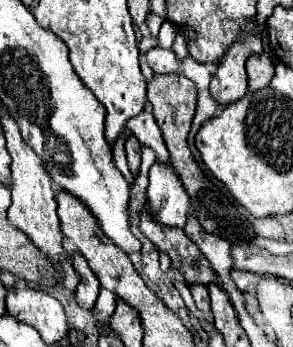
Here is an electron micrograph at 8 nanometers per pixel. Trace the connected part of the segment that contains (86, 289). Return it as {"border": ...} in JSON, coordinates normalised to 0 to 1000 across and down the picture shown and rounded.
{"border":[[[253,726],[246,732],[246,761],[253,761],[253,778],[266,784],[273,795],[273,818],[259,830],[259,859],[266,859],[266,876],[287,882],[287,888],[314,888],[328,859],[334,859],[334,841],[341,841],[341,818],[334,818],[334,801],[321,795],[321,784],[300,772],[287,738],[273,726]]]}

